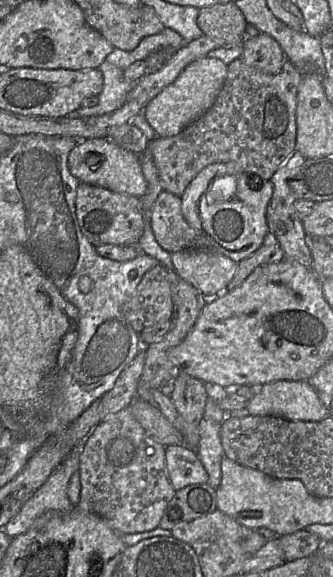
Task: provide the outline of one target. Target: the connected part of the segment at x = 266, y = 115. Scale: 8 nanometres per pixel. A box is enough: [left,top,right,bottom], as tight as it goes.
[147,58,302,198]

